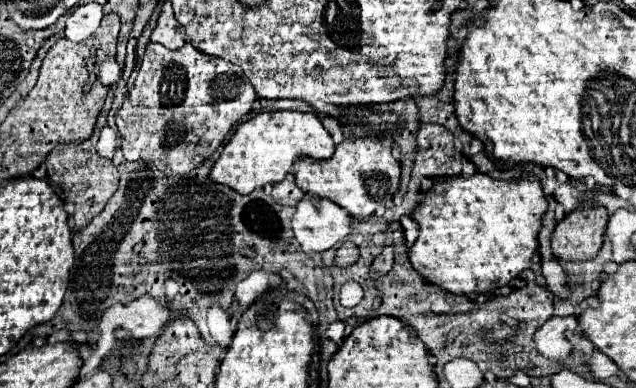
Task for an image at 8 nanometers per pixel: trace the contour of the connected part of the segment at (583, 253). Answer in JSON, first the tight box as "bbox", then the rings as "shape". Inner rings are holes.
{"bbox":[552,204,608,262],"shape":[[[582,204],[576,212],[558,222],[552,234],[552,254],[560,260],[584,262],[596,258],[602,248],[602,236],[608,224],[604,208],[590,208]]]}

